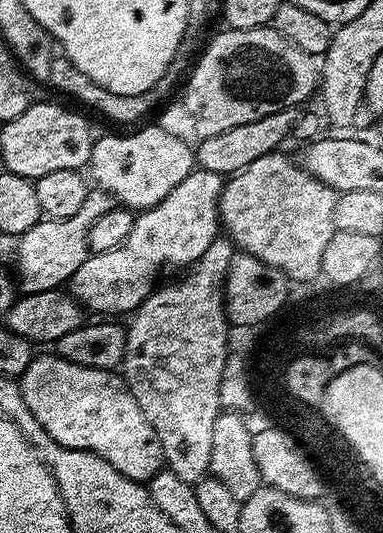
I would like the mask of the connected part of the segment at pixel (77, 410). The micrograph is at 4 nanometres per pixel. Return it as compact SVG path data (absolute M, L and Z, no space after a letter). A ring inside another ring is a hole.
M50 352L42 356L34 357L29 367L19 378L21 395L31 408L31 416L43 424L43 428L59 444L63 444L72 450L86 450L111 464L123 476L127 476L133 482L148 483L150 478L165 466L165 457L159 436L147 420L143 408L135 400L135 396L127 385L126 379L120 373L99 368L87 368L83 364L75 364L71 360Z

